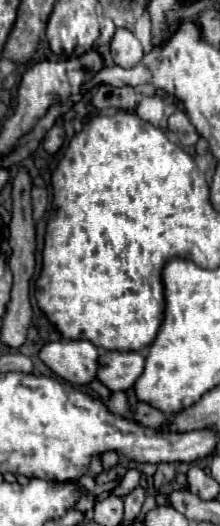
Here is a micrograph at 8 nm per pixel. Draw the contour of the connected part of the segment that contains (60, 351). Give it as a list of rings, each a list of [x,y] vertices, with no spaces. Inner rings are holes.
[[[88,340],[50,342],[40,350],[42,362],[74,386],[88,386],[98,372],[98,348]]]

